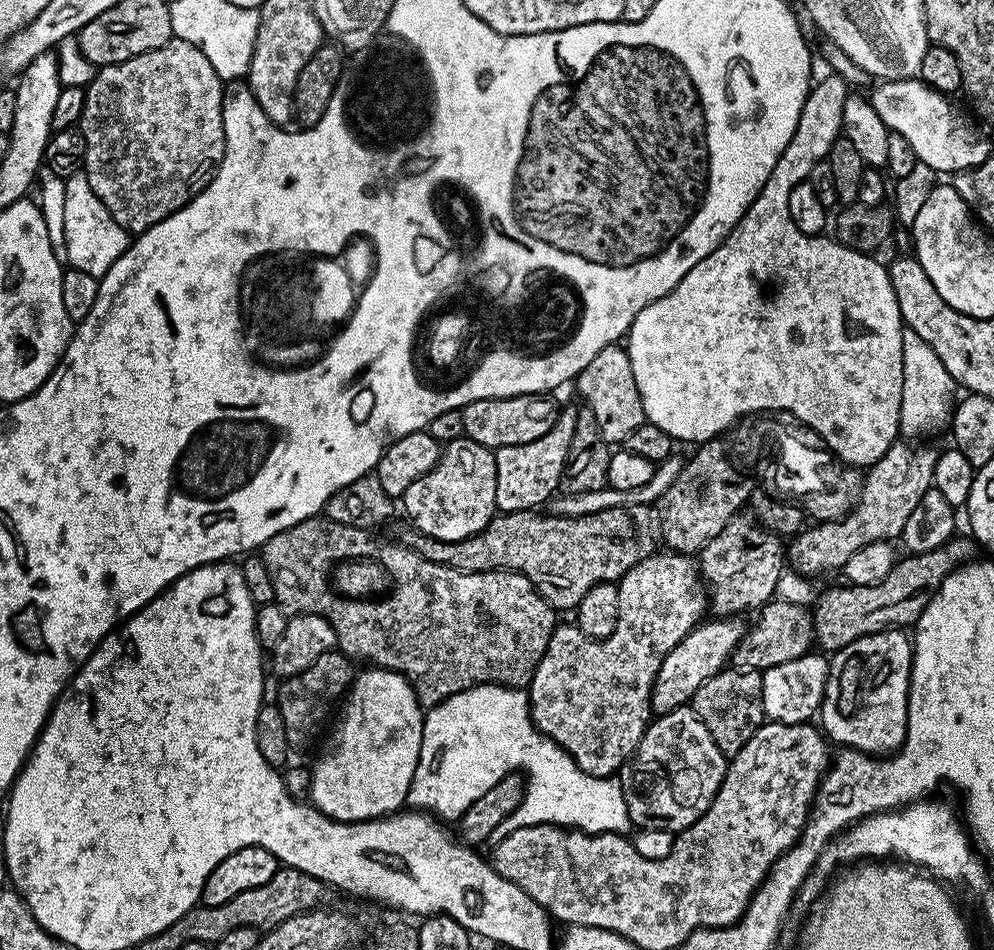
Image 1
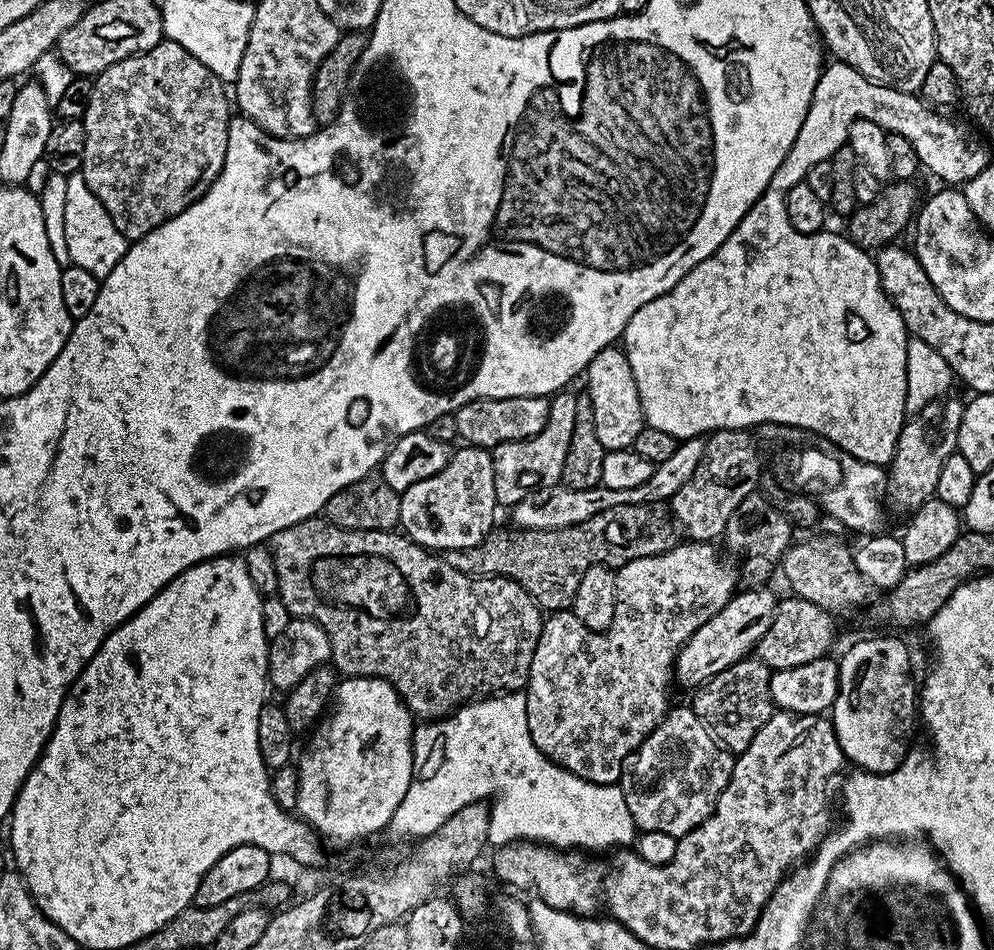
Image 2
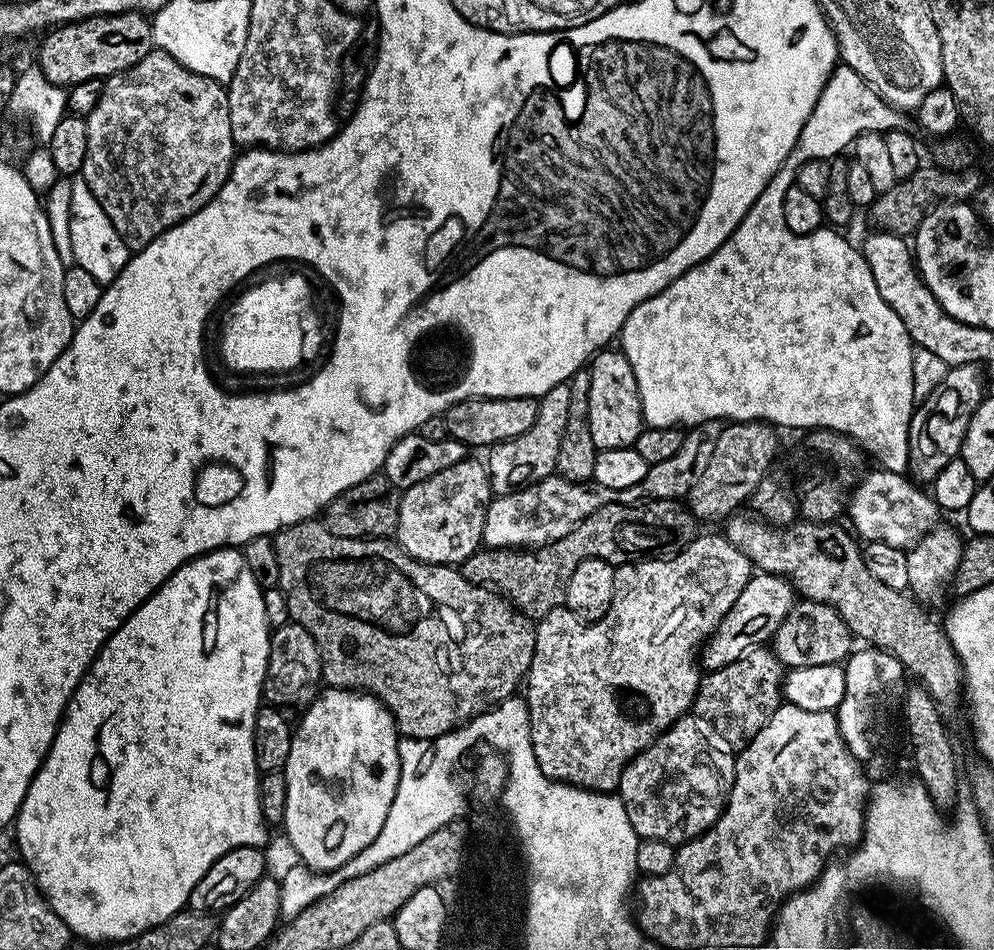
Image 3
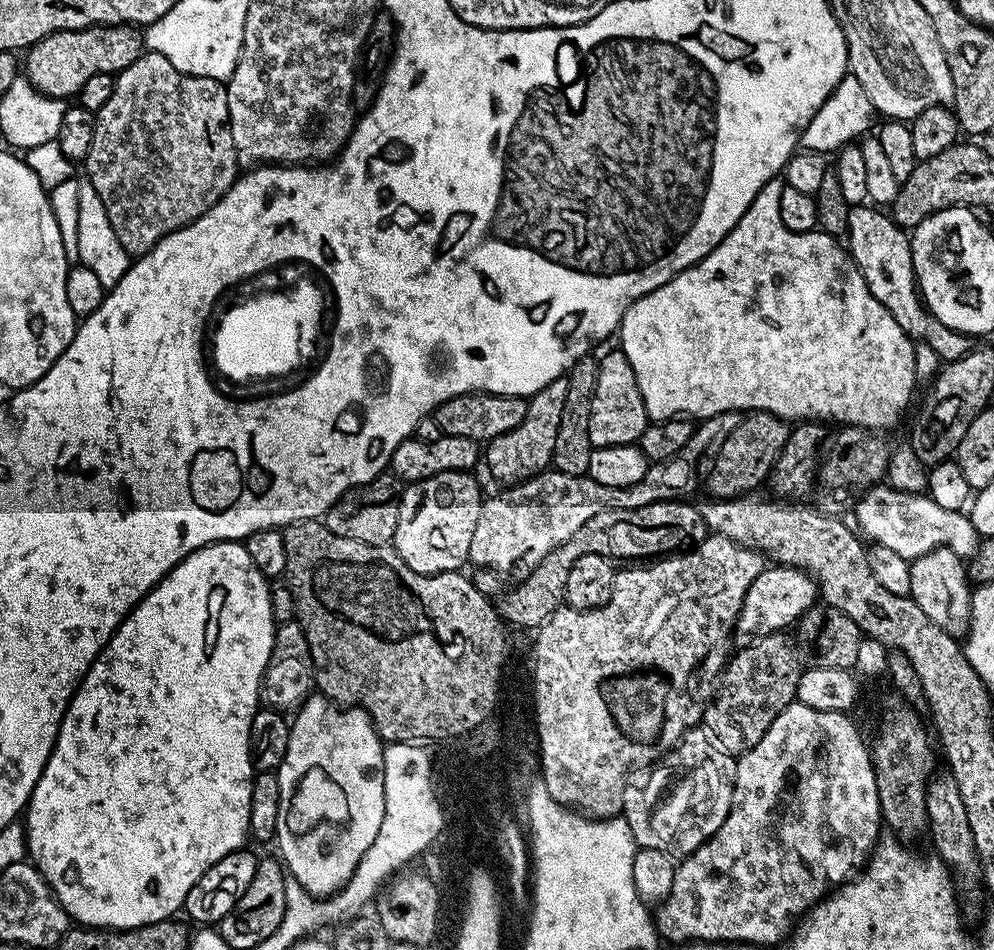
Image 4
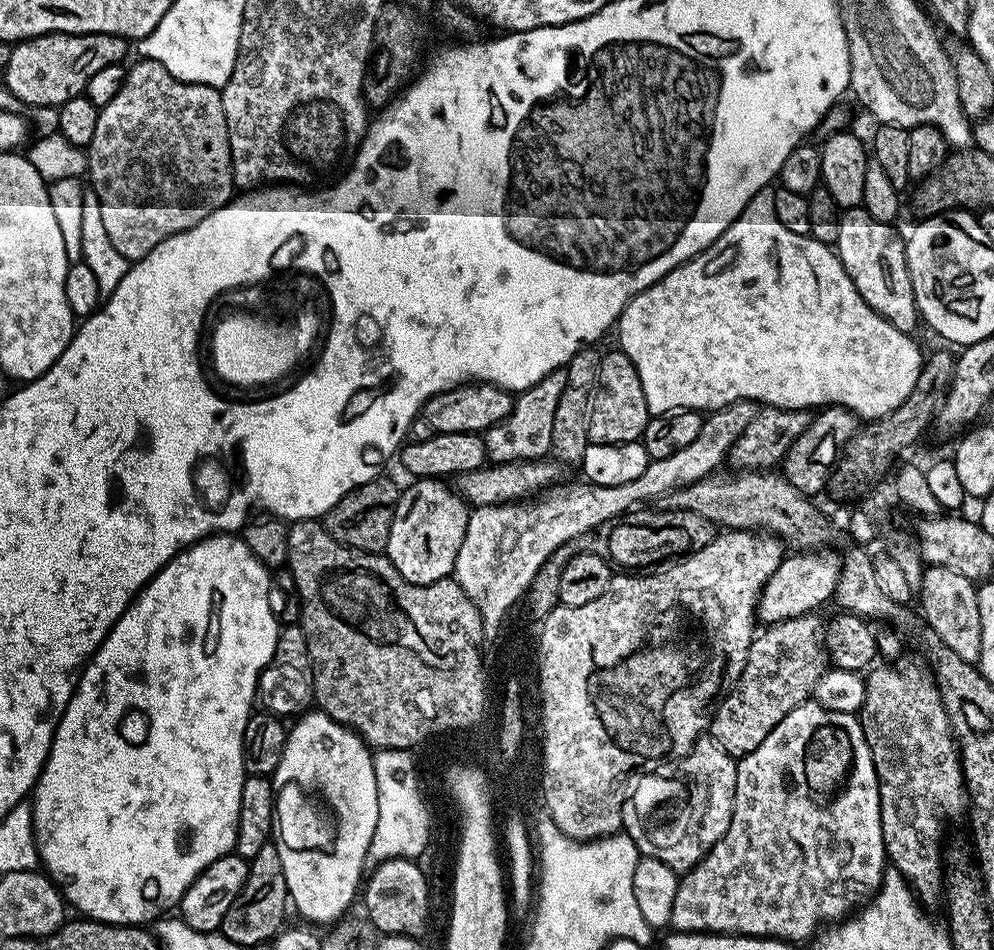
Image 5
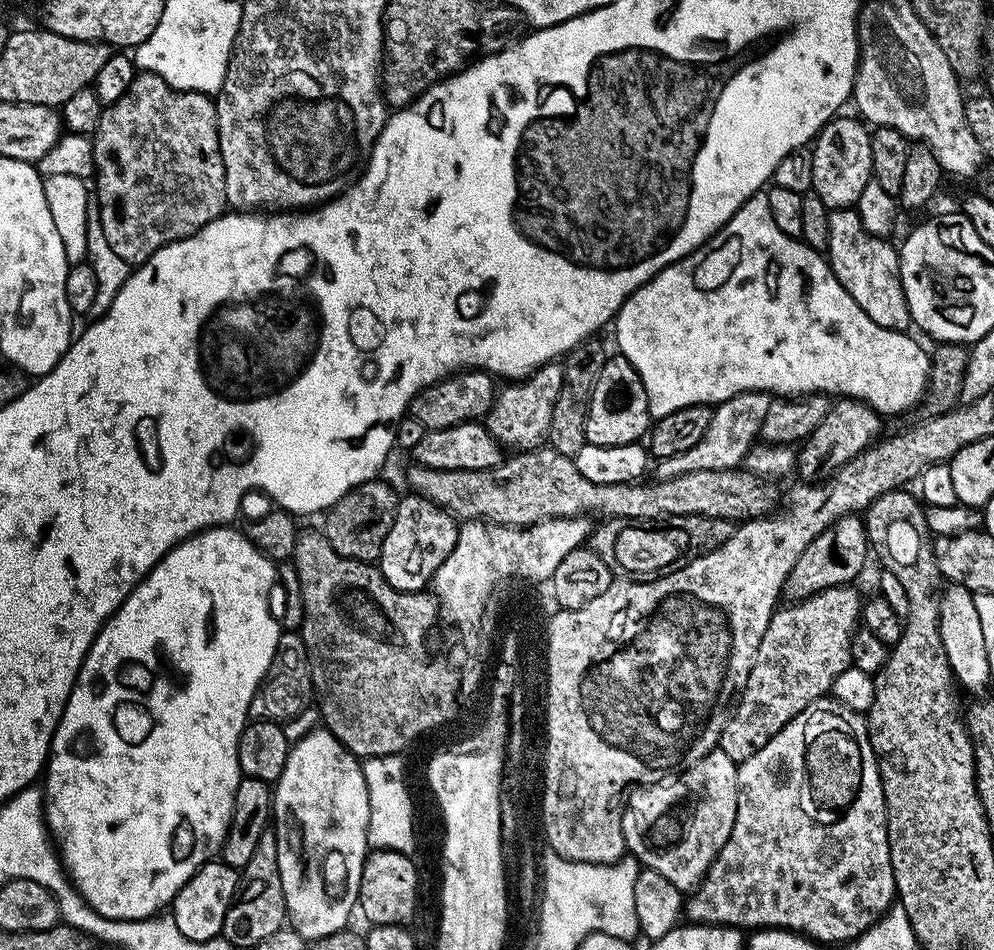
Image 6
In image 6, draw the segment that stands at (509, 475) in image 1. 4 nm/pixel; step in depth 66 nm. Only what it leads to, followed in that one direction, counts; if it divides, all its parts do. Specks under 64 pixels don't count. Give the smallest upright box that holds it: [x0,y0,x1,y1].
[486,363,564,450]

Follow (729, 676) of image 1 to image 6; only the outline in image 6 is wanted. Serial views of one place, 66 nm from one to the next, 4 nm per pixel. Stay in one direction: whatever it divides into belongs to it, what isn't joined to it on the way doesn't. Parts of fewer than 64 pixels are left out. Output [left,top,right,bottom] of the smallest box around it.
[719,586,862,766]

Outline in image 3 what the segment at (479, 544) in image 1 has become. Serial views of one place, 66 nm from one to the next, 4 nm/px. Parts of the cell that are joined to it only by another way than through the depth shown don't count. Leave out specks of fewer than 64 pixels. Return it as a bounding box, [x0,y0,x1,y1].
[462,500,698,618]

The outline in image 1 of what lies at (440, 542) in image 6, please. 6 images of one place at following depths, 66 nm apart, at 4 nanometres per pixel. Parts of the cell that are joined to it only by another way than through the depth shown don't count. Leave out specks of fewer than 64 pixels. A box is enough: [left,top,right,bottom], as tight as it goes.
[402,435,497,543]

